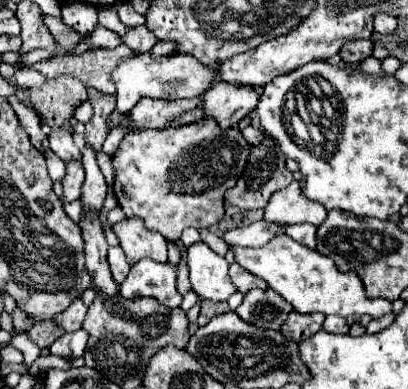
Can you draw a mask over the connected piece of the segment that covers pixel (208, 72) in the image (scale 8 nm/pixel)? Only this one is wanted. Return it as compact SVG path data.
M135 54L129 60L123 60L115 72L115 86L117 86L117 110L129 112L141 96L151 98L165 98L165 100L179 100L179 98L195 98L207 92L207 88L215 82L215 66L205 66L199 60L187 54L175 54L171 58L149 58L149 54Z

